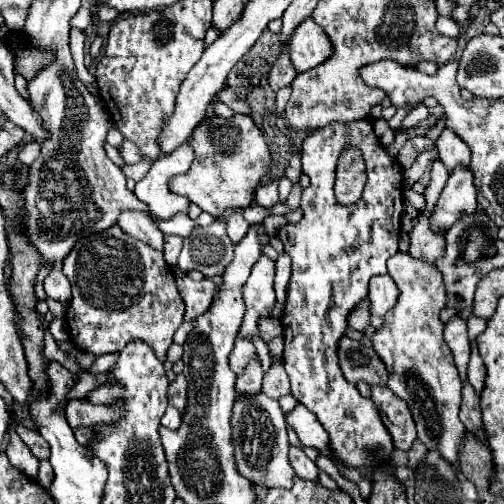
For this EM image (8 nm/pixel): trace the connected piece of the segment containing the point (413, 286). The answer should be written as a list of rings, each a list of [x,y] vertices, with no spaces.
[[[402,252],[388,260],[388,274],[400,288],[400,298],[384,316],[384,326],[372,336],[374,350],[390,372],[388,388],[408,404],[414,416],[418,440],[428,450],[440,452],[448,464],[456,466],[456,456],[460,456],[460,444],[464,444],[466,428],[458,418],[462,382],[454,366],[452,352],[442,340],[444,324],[438,316],[446,304],[442,276],[436,266],[414,260],[410,254]]]

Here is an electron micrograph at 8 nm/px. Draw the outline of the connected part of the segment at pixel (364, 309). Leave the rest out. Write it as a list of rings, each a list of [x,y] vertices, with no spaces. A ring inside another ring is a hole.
[[[364,300],[362,304],[356,306],[356,310],[348,316],[348,324],[350,324],[354,330],[360,330],[360,332],[364,332],[364,330],[370,326],[370,308],[368,308],[368,300]]]

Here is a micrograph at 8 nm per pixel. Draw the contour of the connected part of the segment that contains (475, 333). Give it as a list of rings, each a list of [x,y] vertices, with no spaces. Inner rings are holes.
[[[470,316],[470,318],[468,318],[468,334],[470,334],[470,340],[476,340],[476,338],[482,334],[484,326],[486,326],[486,320],[484,320],[484,318]]]

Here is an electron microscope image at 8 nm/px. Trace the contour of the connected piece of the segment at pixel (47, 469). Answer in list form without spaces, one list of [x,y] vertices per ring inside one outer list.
[[[42,460],[42,462],[40,462],[40,470],[38,470],[38,478],[36,478],[36,480],[38,480],[40,486],[44,486],[44,488],[48,488],[48,484],[52,484],[52,466],[50,466],[48,460]]]

